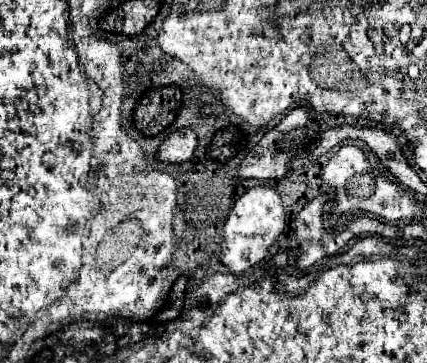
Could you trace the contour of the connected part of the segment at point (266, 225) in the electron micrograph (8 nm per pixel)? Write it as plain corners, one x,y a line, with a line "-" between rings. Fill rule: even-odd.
252,187
234,203
234,209
226,219
226,225
222,227
220,261
232,273
246,271
248,267
260,263
266,257
270,245
278,239
284,227
286,227
286,211
282,207
280,195
270,187

